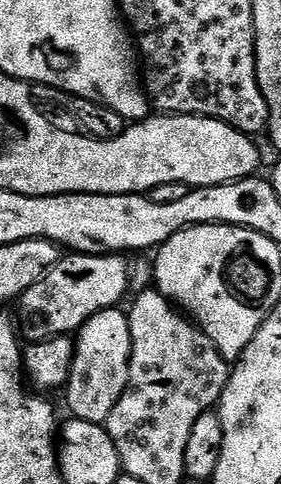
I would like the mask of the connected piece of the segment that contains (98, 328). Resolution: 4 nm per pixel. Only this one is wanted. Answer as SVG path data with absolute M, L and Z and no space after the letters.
M122 309L103 310L77 331L75 359L71 375L67 380L65 395L67 406L81 422L106 423L109 412L123 395L129 378L131 359L131 337L129 320Z

